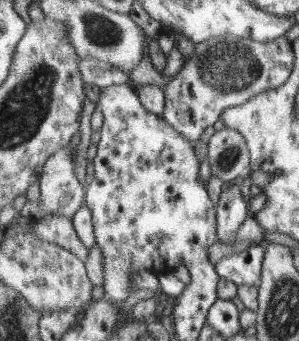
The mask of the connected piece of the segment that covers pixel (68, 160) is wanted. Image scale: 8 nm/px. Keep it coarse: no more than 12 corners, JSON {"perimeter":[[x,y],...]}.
{"perimeter":[[78,148],[54,154],[42,172],[40,209],[74,217],[86,192],[76,176]]}

